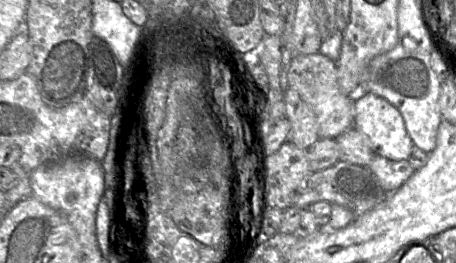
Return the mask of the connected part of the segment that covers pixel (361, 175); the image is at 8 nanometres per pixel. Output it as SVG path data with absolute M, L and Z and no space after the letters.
M340 160L329 168L310 173L295 193L291 207L309 209L316 202L326 201L331 205L336 204L348 209L355 219L379 206L389 194L383 190L377 177L368 166Z

